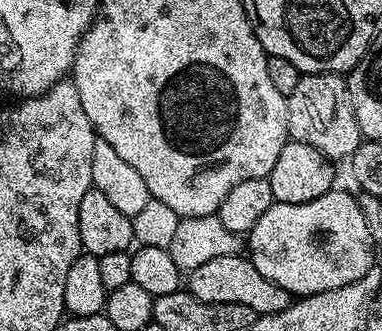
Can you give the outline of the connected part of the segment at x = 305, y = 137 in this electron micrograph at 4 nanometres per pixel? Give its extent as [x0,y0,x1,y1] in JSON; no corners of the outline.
[287,72,363,162]

